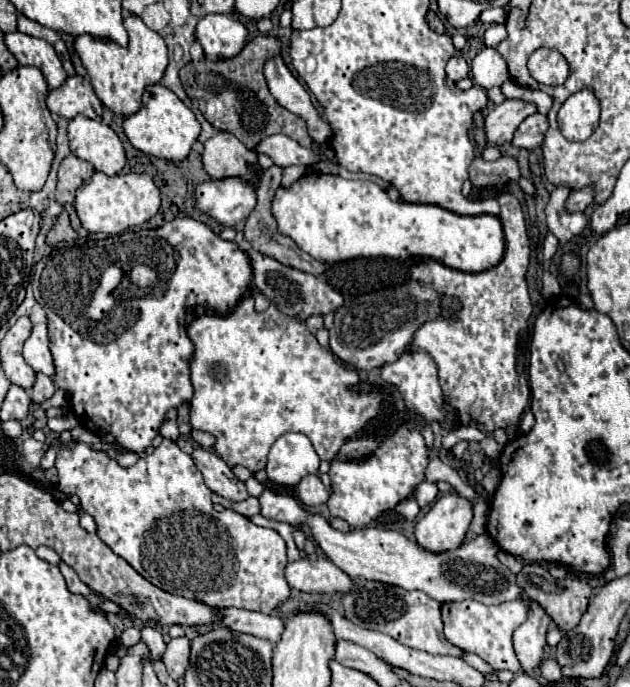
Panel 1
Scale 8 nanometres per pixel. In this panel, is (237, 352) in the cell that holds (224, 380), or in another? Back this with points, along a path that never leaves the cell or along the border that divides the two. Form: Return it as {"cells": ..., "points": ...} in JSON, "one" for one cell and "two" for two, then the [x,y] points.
{"cells":"one","points":[[230,365]]}

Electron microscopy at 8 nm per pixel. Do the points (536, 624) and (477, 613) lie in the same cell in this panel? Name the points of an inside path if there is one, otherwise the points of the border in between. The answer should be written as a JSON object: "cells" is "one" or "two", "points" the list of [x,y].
{"cells":"two","points":[[522,672],[519,660],[513,649],[512,636],[515,629],[528,619],[529,606],[524,598]]}

